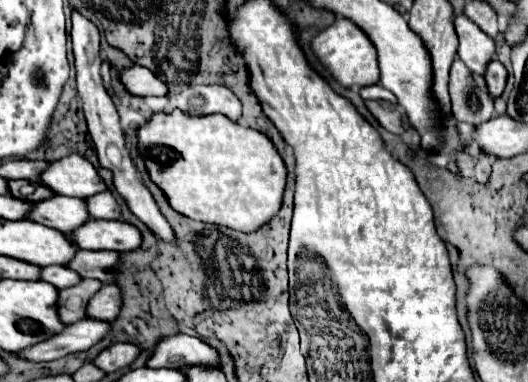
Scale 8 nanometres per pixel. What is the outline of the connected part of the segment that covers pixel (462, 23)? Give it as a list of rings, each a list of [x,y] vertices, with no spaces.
[[[456,16],[454,20],[456,34],[460,38],[460,48],[458,48],[458,58],[478,76],[486,74],[488,64],[496,56],[496,46],[494,40],[490,40],[470,18],[466,16]]]

